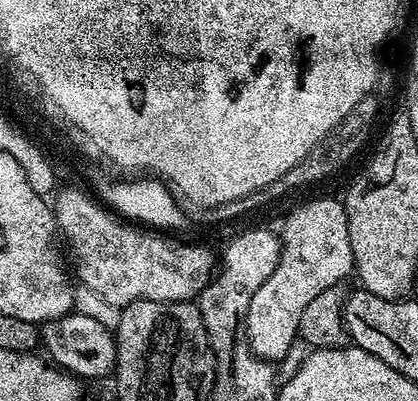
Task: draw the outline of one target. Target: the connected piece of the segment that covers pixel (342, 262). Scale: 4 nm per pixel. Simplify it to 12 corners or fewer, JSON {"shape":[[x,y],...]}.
{"shape":[[343,200],[282,223],[280,261],[256,289],[246,340],[279,361],[304,309],[354,271]]}

